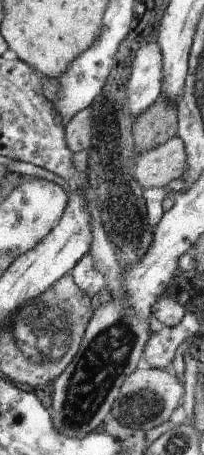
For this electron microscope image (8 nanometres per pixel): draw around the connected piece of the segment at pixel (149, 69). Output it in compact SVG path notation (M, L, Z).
M158 41L141 45L135 53L127 89L127 109L131 116L139 117L163 93L163 53Z

